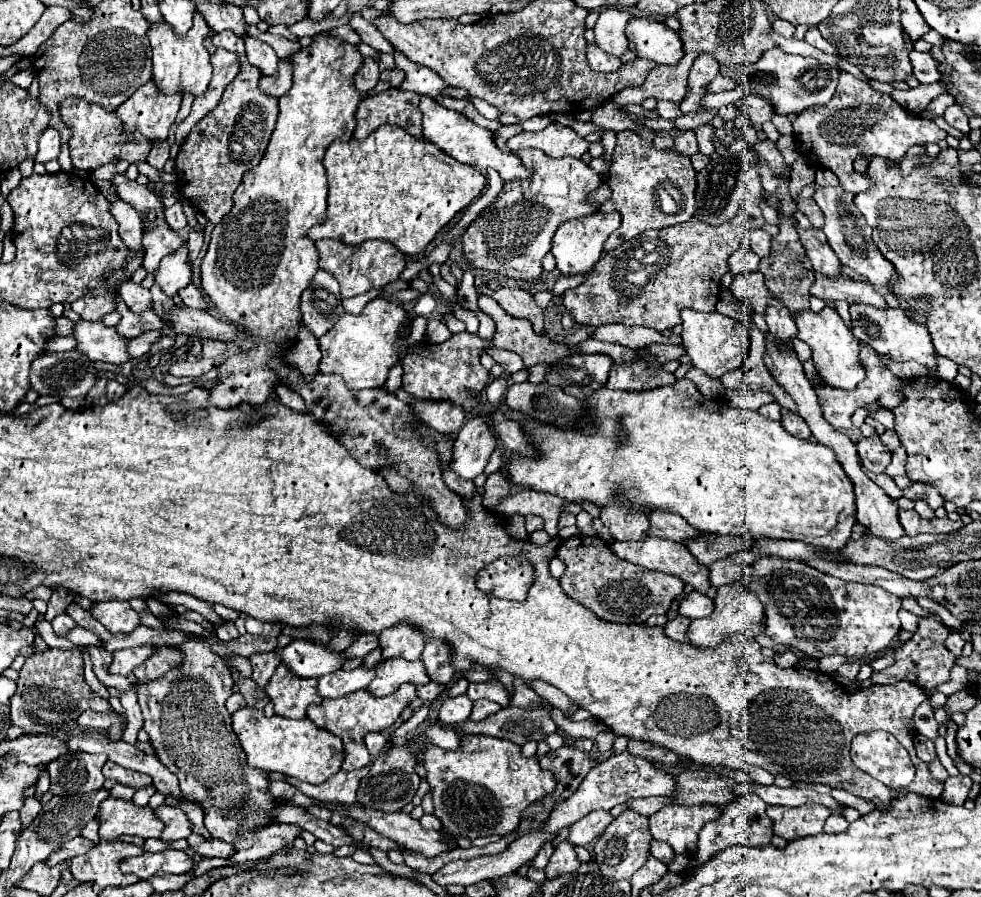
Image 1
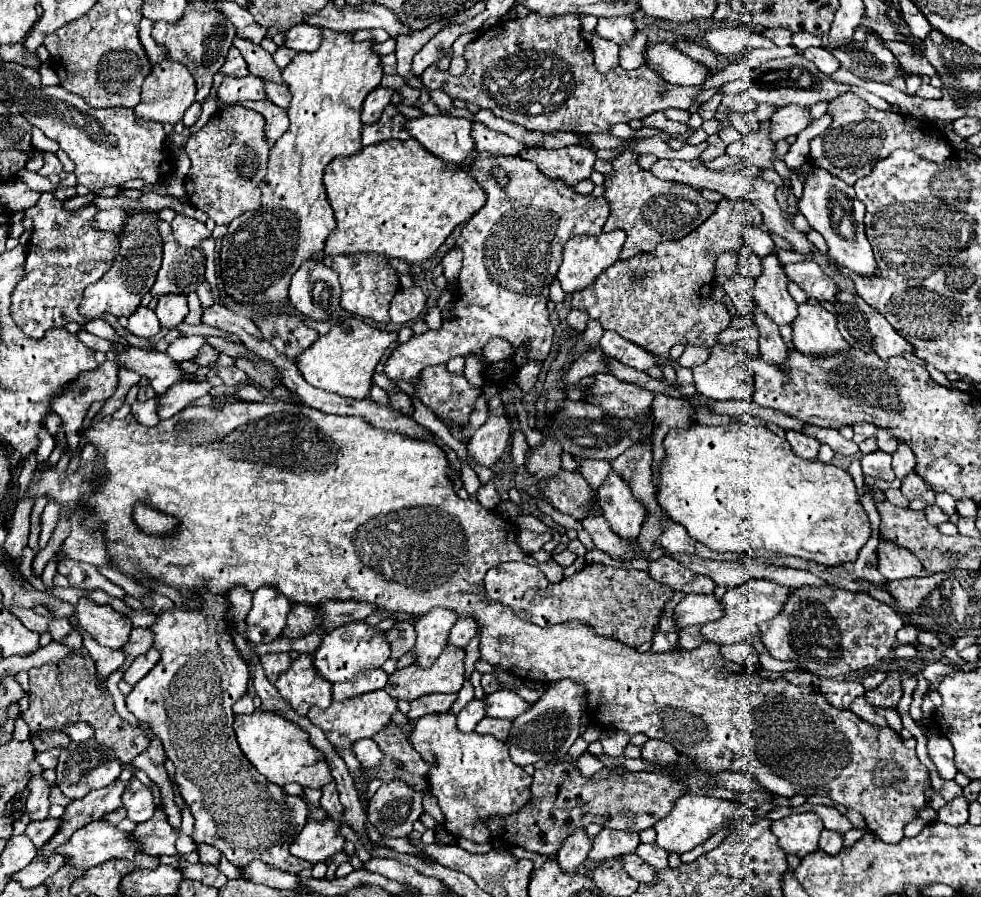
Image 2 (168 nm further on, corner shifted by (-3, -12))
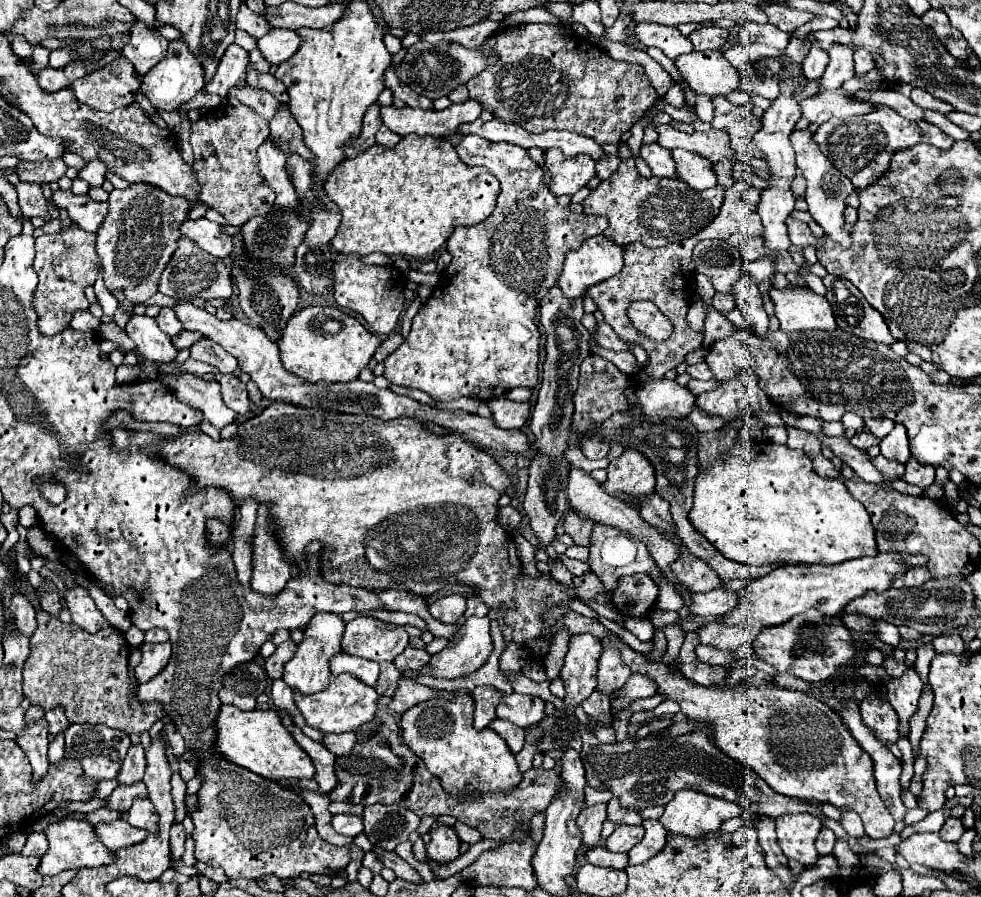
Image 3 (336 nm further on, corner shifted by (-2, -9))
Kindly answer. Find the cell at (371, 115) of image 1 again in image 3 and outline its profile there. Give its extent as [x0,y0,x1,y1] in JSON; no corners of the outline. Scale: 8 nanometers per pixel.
[376,125,400,147]

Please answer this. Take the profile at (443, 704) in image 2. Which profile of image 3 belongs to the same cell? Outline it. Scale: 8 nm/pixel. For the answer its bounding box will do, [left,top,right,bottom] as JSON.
[388,677,452,715]

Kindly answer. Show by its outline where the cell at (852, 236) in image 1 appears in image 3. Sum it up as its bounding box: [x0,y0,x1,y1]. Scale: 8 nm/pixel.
[790,129,854,245]

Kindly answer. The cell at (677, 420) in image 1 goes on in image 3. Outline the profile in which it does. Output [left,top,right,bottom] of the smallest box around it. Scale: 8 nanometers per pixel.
[690,429,878,567]

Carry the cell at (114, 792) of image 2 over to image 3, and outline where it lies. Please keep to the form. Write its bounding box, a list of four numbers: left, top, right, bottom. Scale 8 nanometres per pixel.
[118,745,146,785]

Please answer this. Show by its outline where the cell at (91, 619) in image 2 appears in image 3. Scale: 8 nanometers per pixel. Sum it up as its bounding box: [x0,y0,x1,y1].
[64,587,110,633]

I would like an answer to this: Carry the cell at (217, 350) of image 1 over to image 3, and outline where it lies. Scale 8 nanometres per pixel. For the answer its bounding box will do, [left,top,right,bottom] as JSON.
[218,375,250,417]

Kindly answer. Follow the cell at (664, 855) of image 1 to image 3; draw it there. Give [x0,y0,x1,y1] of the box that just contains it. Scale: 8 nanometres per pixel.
[628,819,666,865]

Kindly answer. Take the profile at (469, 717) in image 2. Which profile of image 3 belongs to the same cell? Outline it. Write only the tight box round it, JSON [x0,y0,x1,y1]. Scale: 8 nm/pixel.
[472,687,502,729]

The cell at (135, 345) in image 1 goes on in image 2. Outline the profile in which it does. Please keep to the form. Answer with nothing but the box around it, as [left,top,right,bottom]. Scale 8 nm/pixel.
[167,336,205,362]

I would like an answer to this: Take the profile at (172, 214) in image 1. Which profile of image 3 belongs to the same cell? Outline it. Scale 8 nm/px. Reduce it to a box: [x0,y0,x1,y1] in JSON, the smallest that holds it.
[180,219,234,257]

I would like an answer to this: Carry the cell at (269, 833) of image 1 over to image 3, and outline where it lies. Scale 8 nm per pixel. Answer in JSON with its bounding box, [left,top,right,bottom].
[332,815,364,837]

